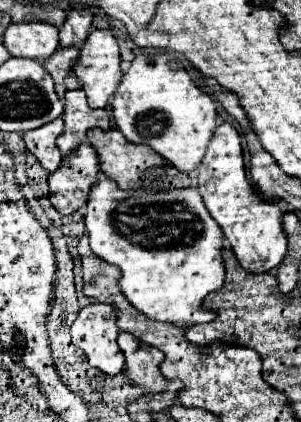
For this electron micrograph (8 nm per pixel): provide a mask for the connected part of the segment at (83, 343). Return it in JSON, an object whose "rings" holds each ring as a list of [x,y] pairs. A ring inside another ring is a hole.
{"rings":[[[92,303],[80,309],[78,319],[72,323],[72,343],[80,347],[88,359],[88,363],[108,375],[118,375],[124,369],[124,355],[116,343],[120,329],[116,327],[116,309],[104,303]]]}

